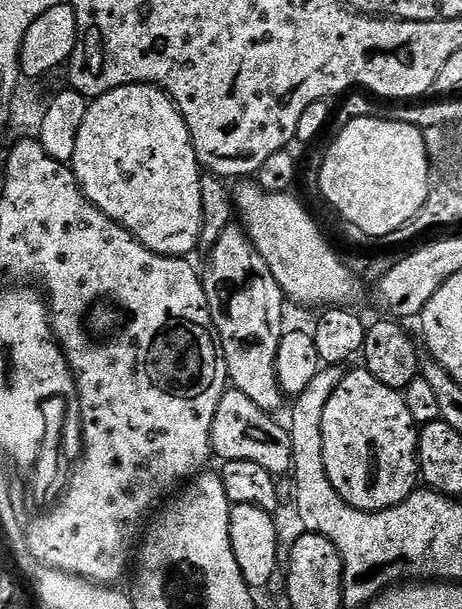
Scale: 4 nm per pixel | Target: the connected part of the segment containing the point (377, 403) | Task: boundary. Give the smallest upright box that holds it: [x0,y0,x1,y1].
[320,368,418,512]

